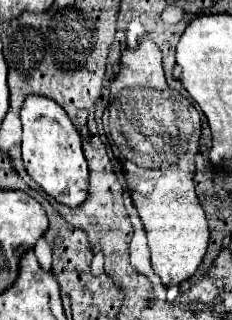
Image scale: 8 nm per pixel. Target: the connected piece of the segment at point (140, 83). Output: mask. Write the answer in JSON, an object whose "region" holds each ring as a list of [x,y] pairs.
{"region":[[[140,40],[136,50],[126,48],[122,52],[120,72],[110,86],[102,122],[144,224],[152,254],[152,270],[164,286],[178,286],[198,270],[210,236],[204,210],[194,192],[194,156],[200,146],[200,114],[180,92],[166,84],[162,52],[152,40]]]}

